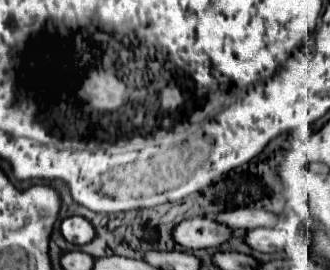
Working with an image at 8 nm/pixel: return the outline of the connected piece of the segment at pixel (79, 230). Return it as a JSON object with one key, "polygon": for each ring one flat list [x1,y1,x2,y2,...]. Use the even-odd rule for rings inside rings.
{"polygon":[[71,216,61,222,61,234,67,242,87,244,95,236,95,228,83,216]]}

